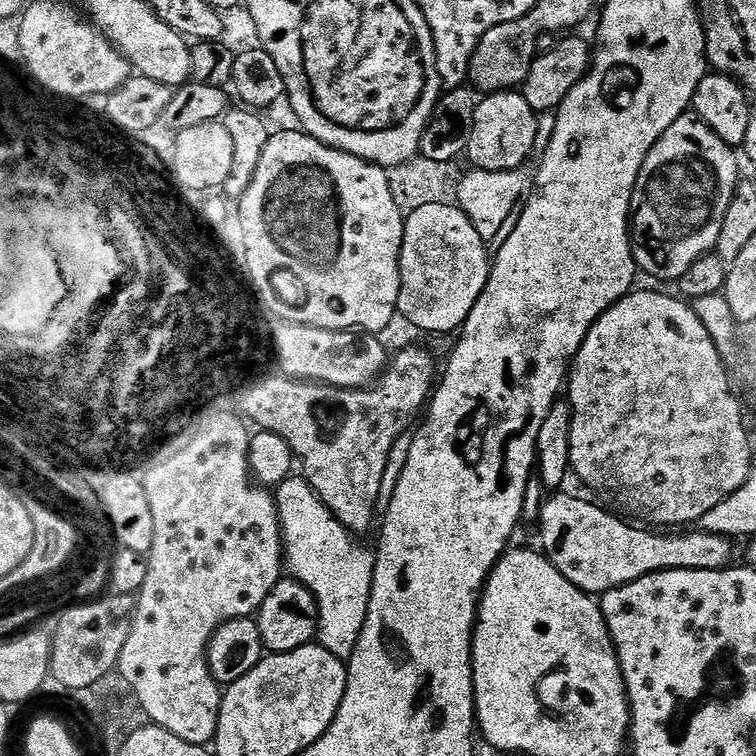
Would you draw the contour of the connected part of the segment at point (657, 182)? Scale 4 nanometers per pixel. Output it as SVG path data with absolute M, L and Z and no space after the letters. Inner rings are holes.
M685 114L678 118L678 122L674 122L674 126L670 126L670 130L666 130L666 134L662 134L662 138L658 138L658 142L650 150L650 154L646 154L646 162L642 162L642 170L638 174L638 182L632 191L632 211L630 213L630 235L632 238L632 257L636 260L636 267L641 273L644 272L648 276L653 276L656 280L672 280L679 281L682 274L686 274L686 270L690 270L690 266L694 266L694 262L698 262L698 258L709 255L715 249L718 242L718 234L722 234L722 218L726 218L726 206L730 206L730 198L734 194L738 183L738 177L741 175L740 168L736 165L737 153L729 148L726 142L722 142L722 138L718 138L703 122L695 115Z

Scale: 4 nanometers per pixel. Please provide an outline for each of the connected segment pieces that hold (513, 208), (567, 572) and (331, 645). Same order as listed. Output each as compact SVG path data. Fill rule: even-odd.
M473 167L469 171L461 178L460 185L455 185L455 203L464 211L466 218L470 218L470 222L474 222L474 230L478 230L478 238L482 238L482 242L488 249L501 248L512 232L510 221L517 215L526 193L529 191L530 176L527 176L520 168L491 173L490 170Z
M549 495L540 508L538 521L539 547L558 574L574 582L578 590L603 594L626 586L646 574L666 570L720 570L733 563L733 541L727 536L699 530L676 530L673 536L663 536L660 530L649 530L644 526L631 528L627 524L629 521L615 511L607 512L581 496Z
M293 474L281 484L275 485L274 499L280 515L280 535L282 537L282 564L287 575L297 580L302 586L312 591L316 600L318 620L316 631L320 647L330 650L339 660L347 662L356 649L358 638L362 634L362 626L366 622L370 590L372 589L372 571L376 565L373 549L363 548L357 537L349 532L342 522L334 518L334 514L314 494L307 480Z

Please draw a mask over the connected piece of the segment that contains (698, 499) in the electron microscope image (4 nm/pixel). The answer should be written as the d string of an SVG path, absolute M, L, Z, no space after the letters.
M633 290L627 296L623 296L614 307L606 309L592 325L566 377L566 399L568 407L572 410L572 425L568 435L570 438L568 462L571 471L580 479L584 488L593 488L594 491L609 496L621 513L629 512L624 514L629 517L637 516L640 519L637 521L647 522L652 526L664 526L660 524L690 526L699 522L706 514L706 510L714 510L718 502L730 498L730 494L734 494L734 490L738 490L746 482L750 470L754 467L752 444L748 441L748 428L744 425L744 412L740 409L735 394L732 393L731 382L728 381L729 369L718 354L706 326L702 326L695 307L673 296L667 296L664 292L639 292L639 290Z

